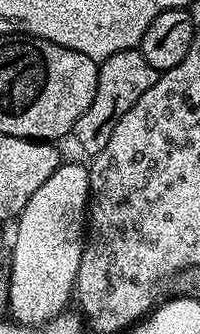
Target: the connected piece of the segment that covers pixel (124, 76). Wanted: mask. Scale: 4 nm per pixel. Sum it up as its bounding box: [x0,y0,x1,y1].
[72,48,158,156]

